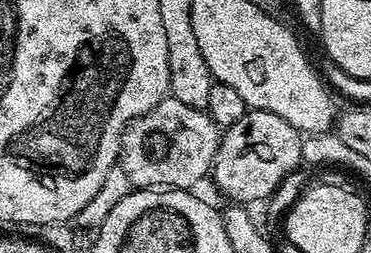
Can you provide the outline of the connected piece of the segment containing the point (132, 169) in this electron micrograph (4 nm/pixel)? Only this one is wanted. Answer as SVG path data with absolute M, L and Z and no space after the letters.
M167 98L161 100L156 107L148 110L148 114L138 116L130 121L130 125L122 132L122 150L120 166L124 174L128 174L131 185L138 190L190 190L202 179L211 175L214 159L217 156L220 129L210 113L192 106L184 106L184 102Z

